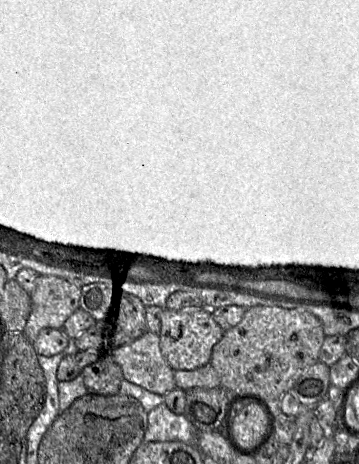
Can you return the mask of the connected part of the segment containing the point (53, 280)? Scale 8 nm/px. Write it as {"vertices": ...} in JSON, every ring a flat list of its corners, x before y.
{"vertices":[[37,275,35,288,30,297,31,311,22,334,33,343,41,330,61,329,70,315,79,309,80,287,56,276]]}

